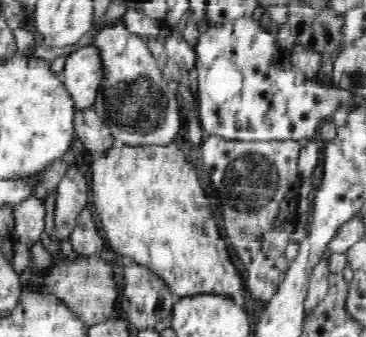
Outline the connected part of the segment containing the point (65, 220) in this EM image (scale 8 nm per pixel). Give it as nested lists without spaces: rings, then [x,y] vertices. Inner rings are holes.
[[[74,165],[70,166],[58,183],[54,196],[54,235],[57,245],[69,240],[79,214],[87,207],[87,195],[89,185],[83,172]]]

